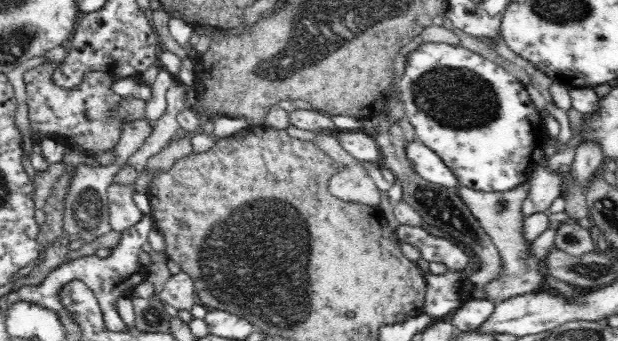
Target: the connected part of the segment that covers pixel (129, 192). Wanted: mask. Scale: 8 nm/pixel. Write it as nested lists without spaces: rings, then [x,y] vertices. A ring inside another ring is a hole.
[[[113,182],[108,186],[109,214],[111,226],[117,232],[123,232],[137,224],[145,216],[135,204],[133,184]]]

